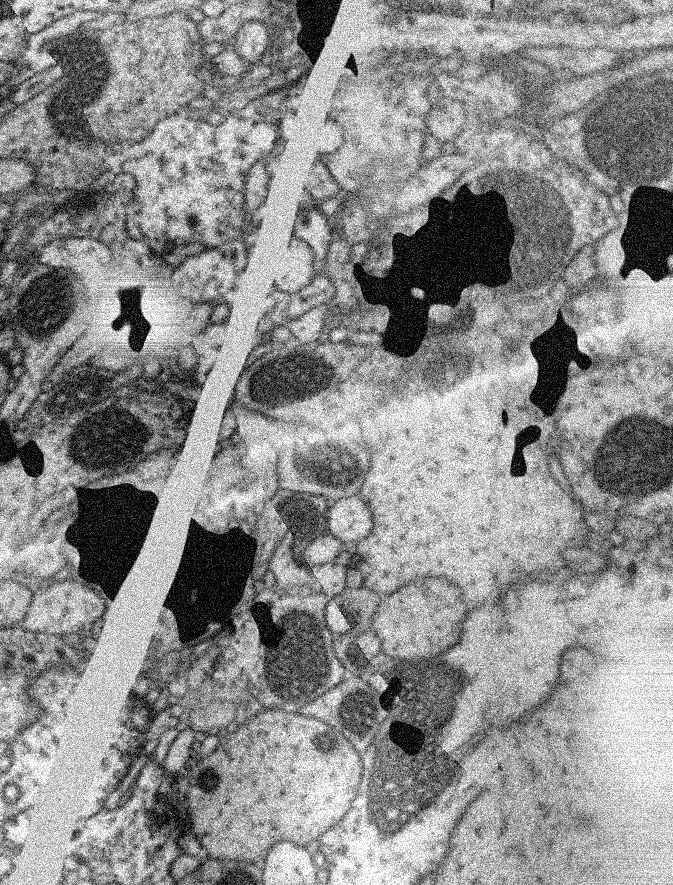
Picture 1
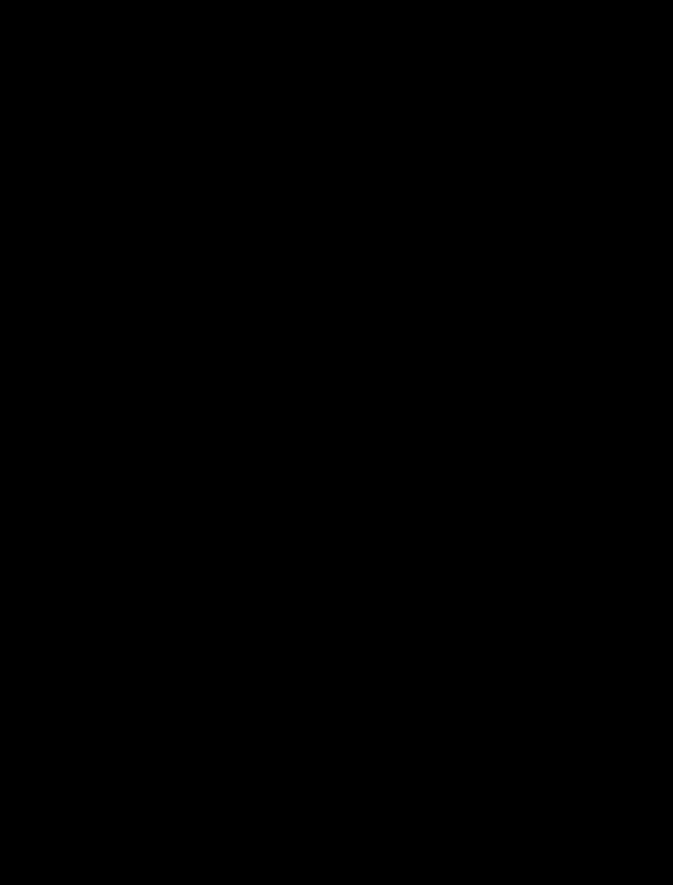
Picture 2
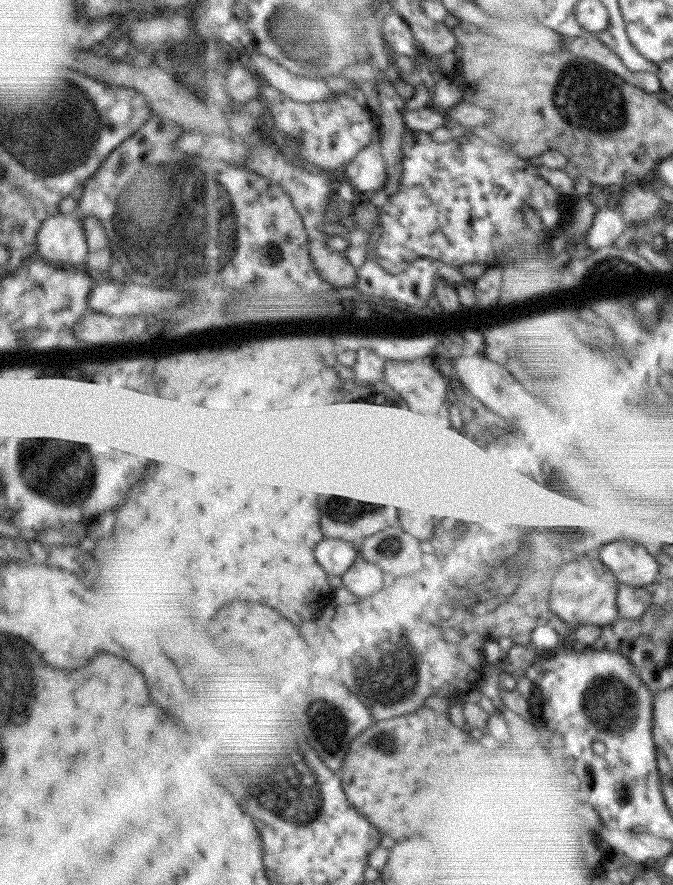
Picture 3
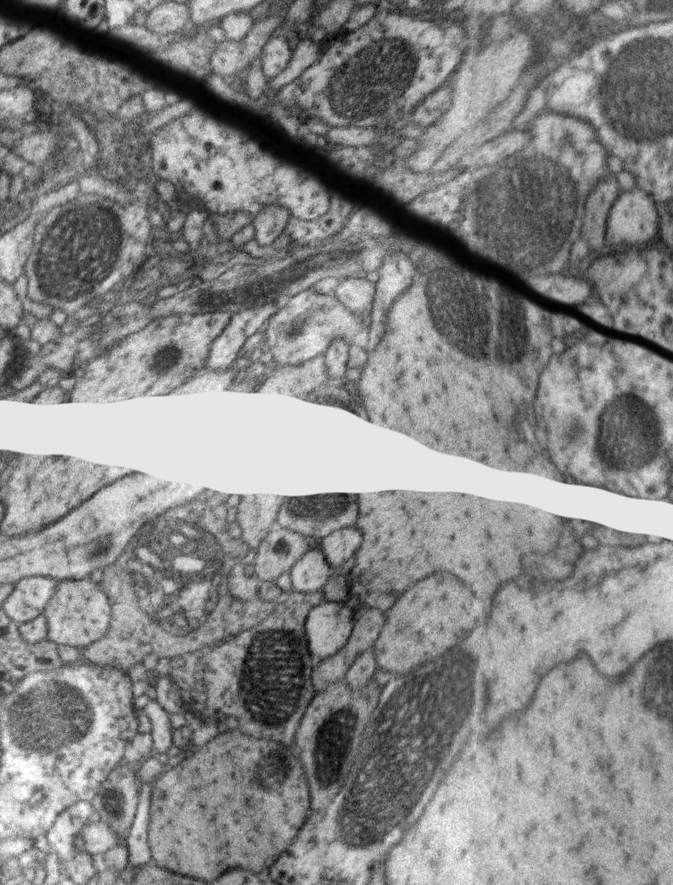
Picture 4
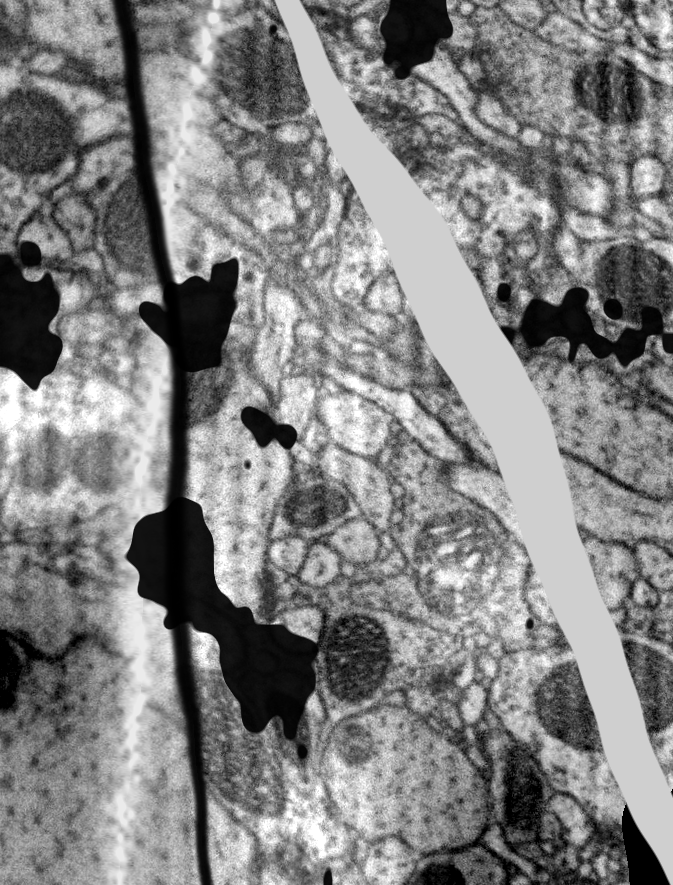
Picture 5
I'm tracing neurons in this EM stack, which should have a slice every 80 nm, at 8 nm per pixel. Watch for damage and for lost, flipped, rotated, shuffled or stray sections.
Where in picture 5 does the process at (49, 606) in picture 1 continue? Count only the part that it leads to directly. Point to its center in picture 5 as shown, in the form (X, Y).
(603, 573)

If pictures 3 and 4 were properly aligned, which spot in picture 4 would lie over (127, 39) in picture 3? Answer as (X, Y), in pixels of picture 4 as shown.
(563, 18)

